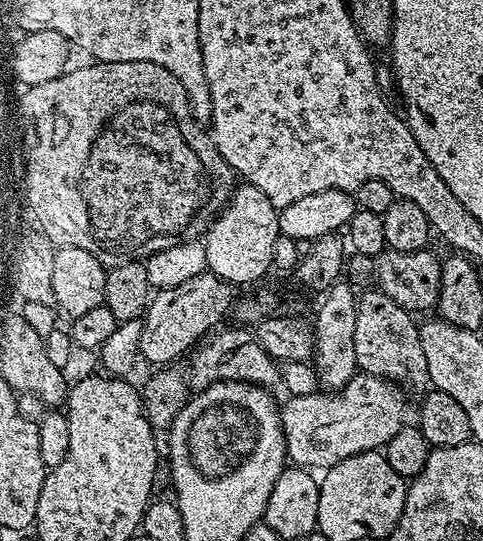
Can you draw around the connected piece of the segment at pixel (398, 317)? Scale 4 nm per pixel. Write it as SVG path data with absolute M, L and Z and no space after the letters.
M366 290L357 297L356 303L356 330L354 331L354 341L356 342L356 362L361 371L379 376L389 380L399 386L406 384L426 384L426 363L424 362L424 346L418 333L419 325L414 324L415 317L401 308L392 298L388 298L377 290Z

